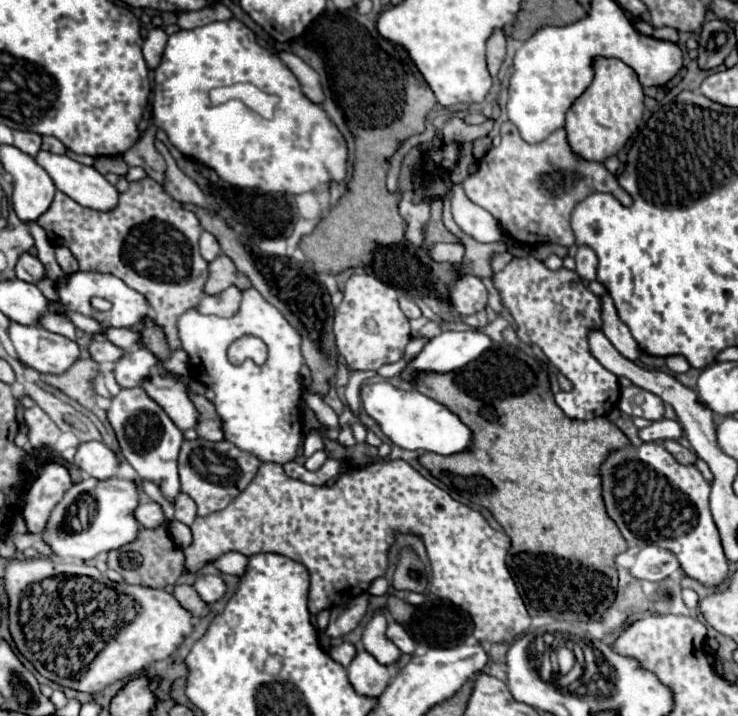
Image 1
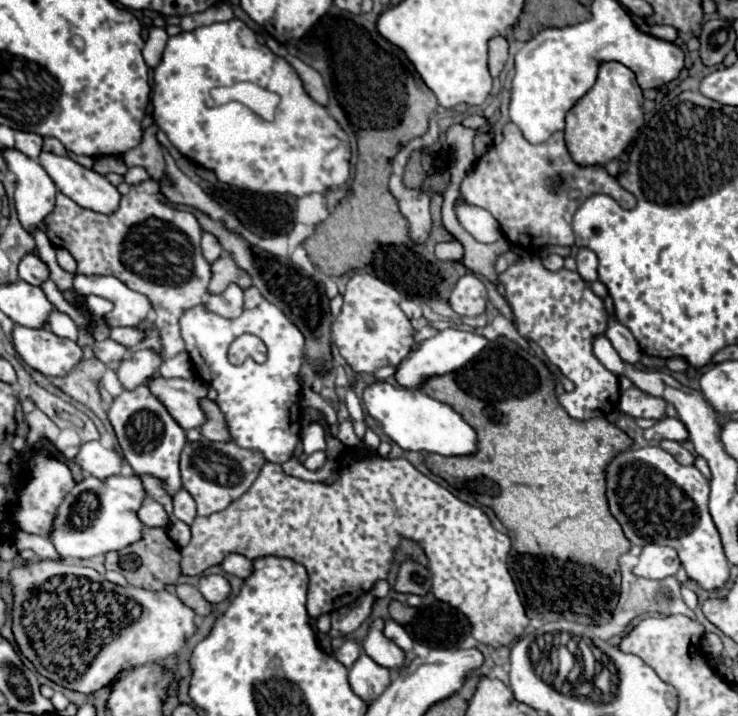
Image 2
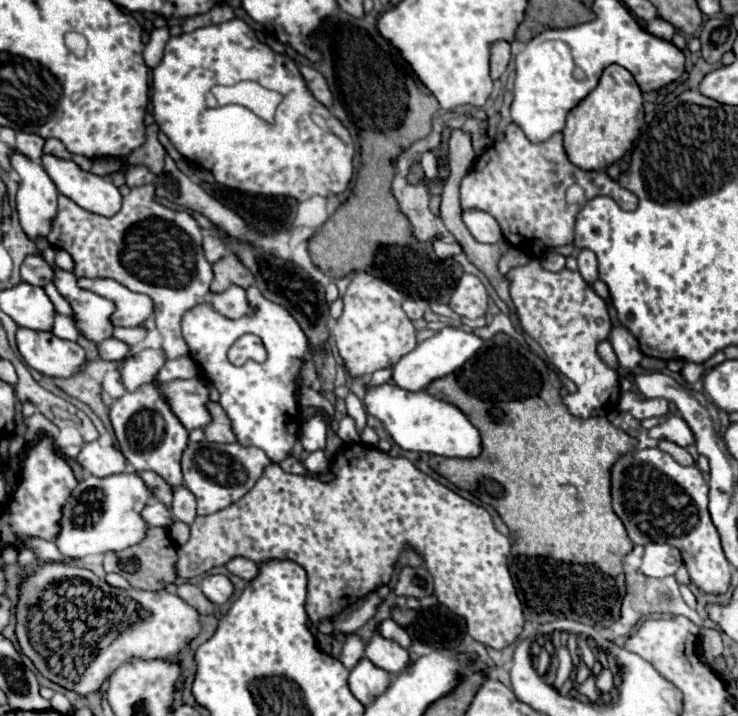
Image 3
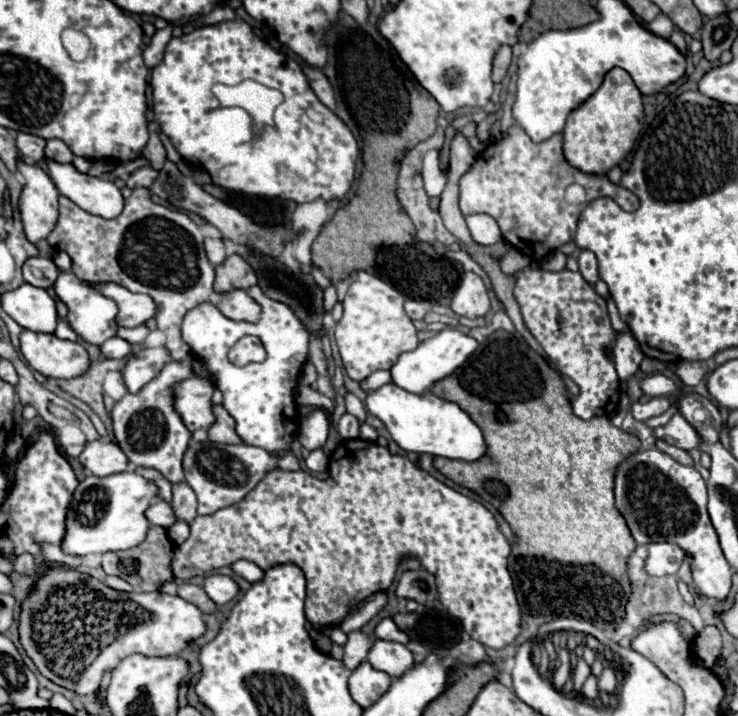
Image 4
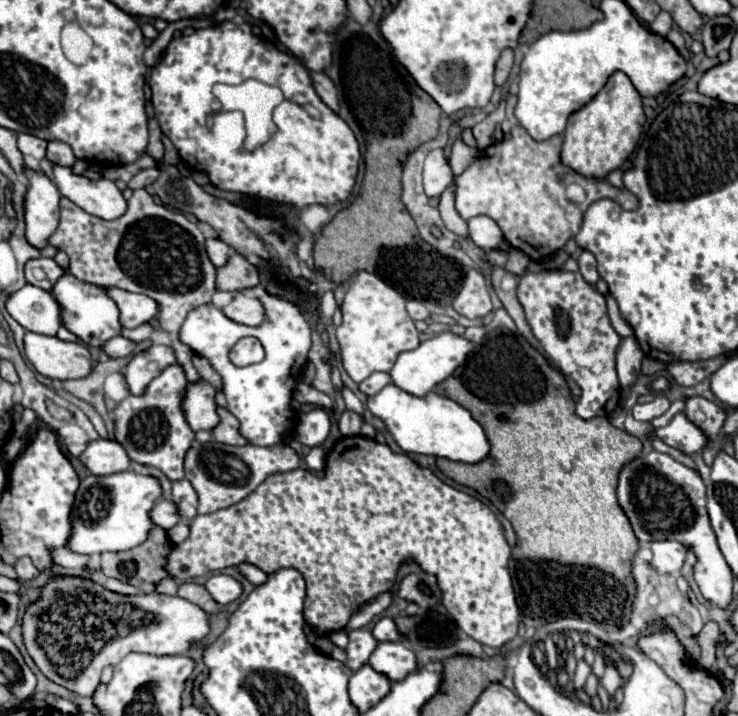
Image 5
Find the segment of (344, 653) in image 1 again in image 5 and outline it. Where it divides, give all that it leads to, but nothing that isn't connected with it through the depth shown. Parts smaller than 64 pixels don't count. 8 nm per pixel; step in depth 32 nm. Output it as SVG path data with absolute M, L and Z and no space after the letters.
M360 628L360 630L350 630L348 632L348 648L346 648L346 656L348 656L348 668L352 668L354 672L360 670L364 664L368 664L372 652L378 646L378 640L372 636L370 630Z

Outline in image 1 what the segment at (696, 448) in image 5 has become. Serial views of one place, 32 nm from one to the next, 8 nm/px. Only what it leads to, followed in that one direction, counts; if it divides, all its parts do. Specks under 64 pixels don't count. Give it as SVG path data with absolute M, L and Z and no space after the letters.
M662 418L648 428L640 430L640 438L644 442L662 442L662 440L678 440L684 436L684 428L676 420Z

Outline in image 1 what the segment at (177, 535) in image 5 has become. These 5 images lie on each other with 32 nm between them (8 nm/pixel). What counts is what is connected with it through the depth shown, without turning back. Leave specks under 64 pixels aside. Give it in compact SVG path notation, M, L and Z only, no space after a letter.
M174 520L174 532L170 532L172 540L180 546L180 548L186 548L190 542L192 542L192 534L190 534L190 528L178 520Z

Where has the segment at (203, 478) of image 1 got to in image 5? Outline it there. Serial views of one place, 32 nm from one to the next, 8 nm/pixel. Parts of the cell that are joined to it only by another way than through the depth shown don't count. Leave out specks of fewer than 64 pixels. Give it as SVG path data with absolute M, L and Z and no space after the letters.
M192 442L192 448L186 454L186 478L198 492L198 514L210 514L222 508L228 508L250 492L254 492L268 476L278 472L290 472L300 466L300 456L290 444L276 446L228 446L220 442Z

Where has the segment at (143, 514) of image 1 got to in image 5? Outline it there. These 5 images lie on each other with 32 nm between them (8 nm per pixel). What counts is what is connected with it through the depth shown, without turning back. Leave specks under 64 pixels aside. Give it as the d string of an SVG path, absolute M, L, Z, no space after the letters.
M160 498L156 502L156 506L152 508L152 520L154 520L156 526L160 526L164 530L170 530L172 526L176 526L182 520L182 516L178 514L178 508L176 508L174 502L170 502L166 498Z

